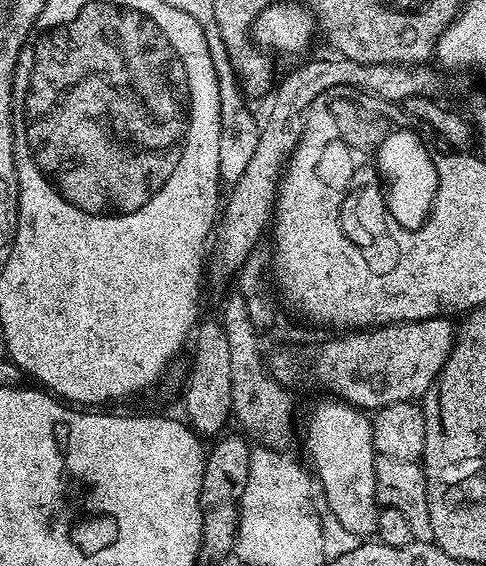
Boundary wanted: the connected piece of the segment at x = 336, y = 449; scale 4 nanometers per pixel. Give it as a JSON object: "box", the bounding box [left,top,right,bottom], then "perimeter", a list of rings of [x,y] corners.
{"box":[304,400,378,540],"perimeter":[[[339,400],[328,401],[332,402],[320,402],[313,408],[312,419],[304,430],[304,446],[312,453],[311,469],[338,523],[364,540],[375,535],[378,524],[378,455],[372,445],[372,423],[365,411]]]}

